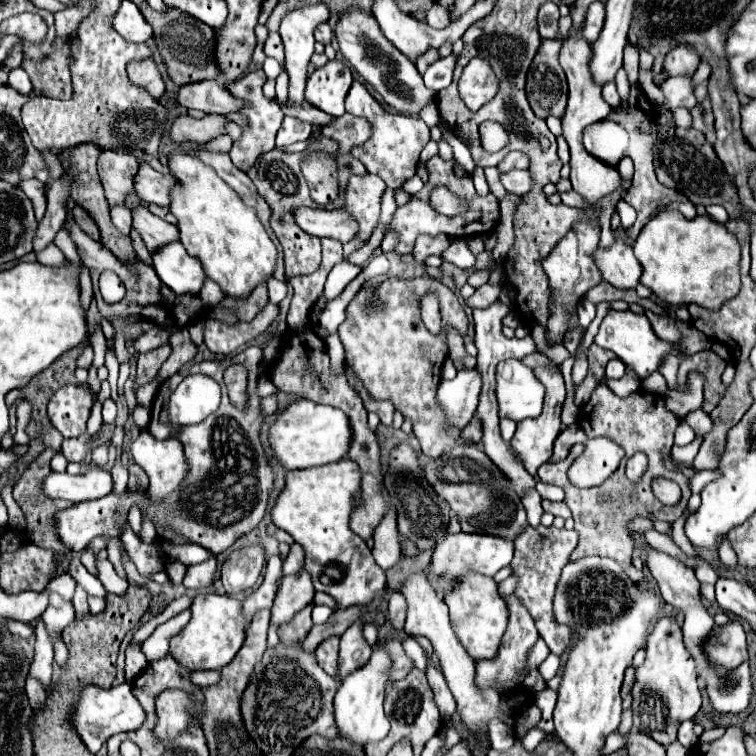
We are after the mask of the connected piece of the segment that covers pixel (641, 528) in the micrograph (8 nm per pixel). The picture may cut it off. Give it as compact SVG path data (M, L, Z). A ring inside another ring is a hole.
M636 517L629 523L629 530L632 533L643 534L653 528L653 524L649 519Z

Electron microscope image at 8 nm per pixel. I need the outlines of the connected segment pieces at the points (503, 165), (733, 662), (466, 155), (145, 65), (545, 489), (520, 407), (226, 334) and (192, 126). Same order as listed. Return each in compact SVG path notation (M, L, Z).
M519 151L509 153L509 155L497 165L497 169L499 169L501 173L507 173L507 171L511 171L511 169L527 169L527 167L529 167L529 159L527 159L527 155L523 155L523 153L519 153Z
M729 621L727 625L717 627L715 635L707 641L707 655L711 655L713 663L727 669L735 669L743 661L749 661L743 625L739 621Z
M443 135L443 139L453 147L455 161L457 161L469 175L473 175L473 171L475 171L475 163L473 163L473 159L471 159L471 153L469 153L467 145L463 145L459 139L457 139L457 141L451 139L451 135Z
M145 59L143 63L131 63L129 75L133 83L139 83L141 87L145 87L153 97L159 99L165 93L163 77L153 59Z
M538 481L535 489L542 499L548 499L550 501L563 501L565 497L563 489L556 485L543 484L541 481Z
M509 359L497 367L497 401L499 415L513 421L539 417L543 409L545 387L535 377L533 369L519 359Z
M267 303L267 307L249 323L239 321L235 325L225 325L221 321L207 319L205 321L205 345L213 353L229 355L237 351L243 343L249 343L257 335L265 333L269 325L277 319L277 315L279 315L279 305Z
M209 113L203 119L193 119L189 115L179 117L173 127L171 127L171 141L183 143L183 141L193 141L193 143L209 143L219 135L225 135L229 119L219 115L219 113Z

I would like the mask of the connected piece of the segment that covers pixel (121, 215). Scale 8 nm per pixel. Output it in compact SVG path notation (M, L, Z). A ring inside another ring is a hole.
M115 207L115 209L111 209L111 221L117 229L123 229L125 233L129 233L129 229L131 229L131 211L127 207Z

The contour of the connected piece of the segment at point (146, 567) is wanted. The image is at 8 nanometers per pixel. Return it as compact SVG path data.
M127 527L127 531L121 535L121 541L123 541L125 553L129 555L129 559L135 563L135 567L139 569L139 573L141 573L145 579L151 579L151 575L153 575L155 571L165 569L165 563L163 563L163 559L159 557L157 547L143 543L143 541L131 531L131 527Z

